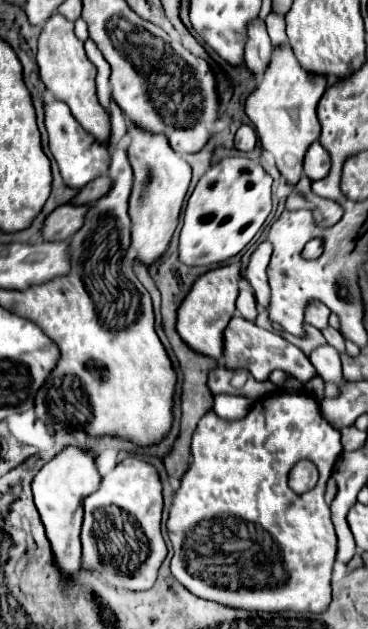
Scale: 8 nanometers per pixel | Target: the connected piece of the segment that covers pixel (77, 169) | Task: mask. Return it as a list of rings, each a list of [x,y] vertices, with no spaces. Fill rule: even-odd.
[[[49,99],[45,103],[45,127],[49,133],[49,151],[57,161],[65,185],[81,189],[81,185],[87,185],[93,177],[107,173],[111,161],[109,151],[103,145],[99,145],[87,131],[83,131],[83,127],[75,121],[75,117],[71,115],[69,107],[63,101]]]

